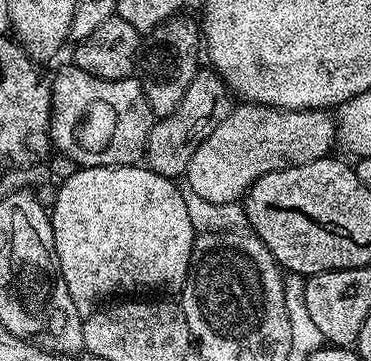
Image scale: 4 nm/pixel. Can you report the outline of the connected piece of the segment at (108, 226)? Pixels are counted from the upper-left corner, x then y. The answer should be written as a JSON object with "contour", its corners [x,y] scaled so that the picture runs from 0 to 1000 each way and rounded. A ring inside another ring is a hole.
{"contour":[[[394,457],[348,463],[226,463],[173,501],[148,540],[148,565],[135,565],[137,632],[148,659],[148,709],[159,715],[159,742],[175,767],[175,789],[202,784],[202,806],[296,806],[305,823],[332,823],[340,806],[472,806],[491,798],[515,740],[515,693],[526,676],[528,640],[520,612],[509,612],[509,579],[499,579],[504,540],[482,532],[485,510],[412,479]]]}

